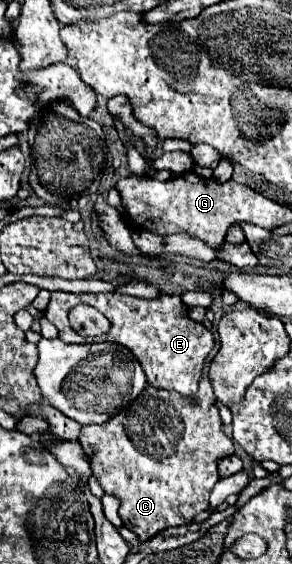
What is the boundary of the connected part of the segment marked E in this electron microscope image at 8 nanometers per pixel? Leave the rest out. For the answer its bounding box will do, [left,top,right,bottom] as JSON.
[46,292,214,400]

